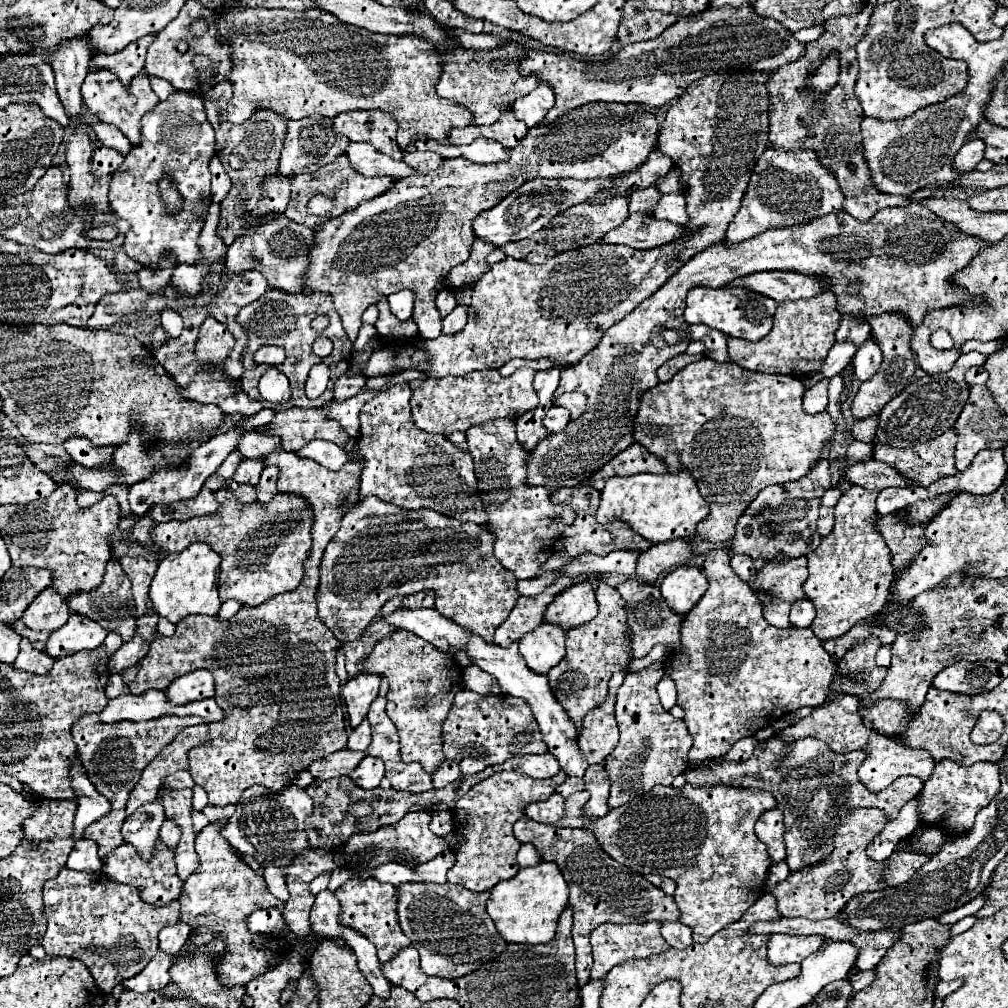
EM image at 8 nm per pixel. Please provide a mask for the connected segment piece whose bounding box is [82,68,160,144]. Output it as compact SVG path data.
M108 68L88 72L88 76L82 84L82 98L92 114L96 114L102 122L110 122L110 124L118 126L132 144L140 144L140 118L160 102L160 98L154 94L154 90L150 88L148 78L144 74L134 76L130 86L124 88L118 82L118 76L114 72L110 72Z

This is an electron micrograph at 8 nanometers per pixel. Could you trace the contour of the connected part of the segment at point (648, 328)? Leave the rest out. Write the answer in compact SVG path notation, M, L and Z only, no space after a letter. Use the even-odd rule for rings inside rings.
M914 202L904 208L882 208L866 222L856 220L848 212L838 212L792 228L772 228L736 246L726 246L722 242L698 252L662 288L658 288L654 296L646 298L624 320L610 326L600 344L578 364L562 370L558 390L553 396L564 392L584 392L588 396L588 412L592 414L592 430L588 430L588 434L576 434L576 442L572 444L562 444L562 452L556 452L556 460L546 460L546 476L528 476L526 482L542 484L552 490L580 486L584 478L634 442L632 420L642 392L658 384L658 366L672 356L682 354L688 346L688 340L682 340L678 346L668 346L660 332L664 328L684 330L688 326L682 312L686 292L690 288L720 288L734 278L762 270L826 274L830 276L830 288L838 298L838 312L862 312L866 316L900 314L916 328L922 324L926 312L932 310L986 306L984 296L972 296L966 288L958 288L952 282L954 272L966 268L974 256L978 256L978 250L986 246L988 242L982 238L954 230L954 224L938 220L938 216L932 216L928 208ZM850 280L862 282L858 294L848 294Z

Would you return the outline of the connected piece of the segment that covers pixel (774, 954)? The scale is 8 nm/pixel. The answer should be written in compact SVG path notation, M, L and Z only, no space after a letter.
M770 934L768 936L768 960L774 966L784 962L802 962L806 956L816 952L822 944L822 936L790 936Z

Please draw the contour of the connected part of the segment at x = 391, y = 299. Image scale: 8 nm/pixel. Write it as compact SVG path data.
M402 290L394 296L388 296L388 304L390 310L396 314L396 318L406 320L412 316L412 306L414 306L414 292L410 290Z

